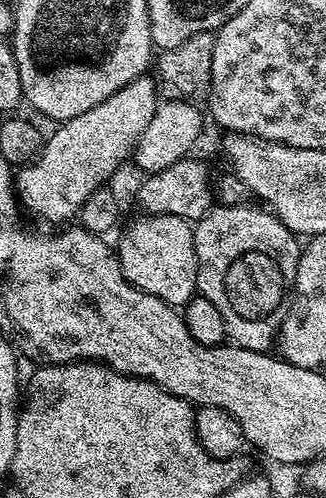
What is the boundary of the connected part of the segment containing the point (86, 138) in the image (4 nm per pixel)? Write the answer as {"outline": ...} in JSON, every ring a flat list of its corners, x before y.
{"outline":[[149,75,137,76,128,86,116,90,100,106,92,106,76,118,63,120,54,133,45,137,42,151,16,172,16,194,23,209,42,220,58,224,81,213,86,200,107,183,106,180,125,160,131,159,140,134,148,130,148,122,160,103,160,88]]}

